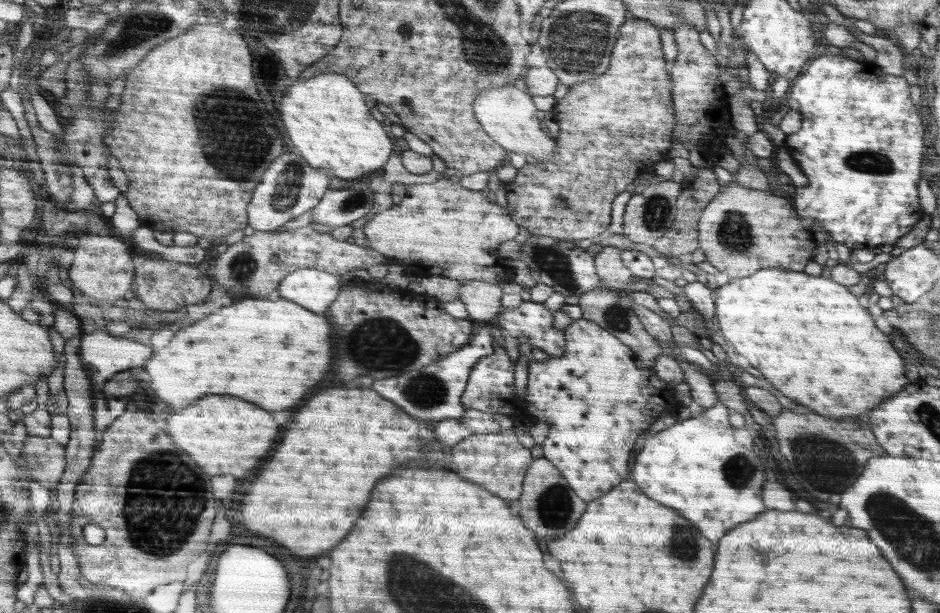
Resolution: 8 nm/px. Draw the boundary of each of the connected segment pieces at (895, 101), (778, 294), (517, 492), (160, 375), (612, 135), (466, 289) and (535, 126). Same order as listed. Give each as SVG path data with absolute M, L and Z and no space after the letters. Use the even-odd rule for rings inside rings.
M820 51L795 79L796 83L788 92L790 98L800 104L802 116L814 116L803 118L800 130L786 135L784 144L809 180L810 186L796 188L794 196L794 205L800 208L804 224L808 226L814 220L820 220L835 242L841 242L851 250L880 244L894 245L924 216L916 190L924 152L924 126L921 114L910 100L906 79L890 74L878 76L874 68L866 66L866 61Z
M764 268L756 271L752 276L748 276L744 282L742 280L730 280L726 285L717 286L715 299L714 321L719 326L719 332L724 335L735 348L737 355L745 356L748 363L762 372L762 376L774 384L774 388L779 390L784 396L791 398L797 404L810 408L812 412L820 412L820 416L828 418L856 418L866 417L873 408L883 404L887 398L892 398L897 392L900 392L907 386L908 378L904 376L904 362L898 356L898 352L892 348L890 340L880 332L874 322L872 315L866 308L858 304L858 298L850 294L850 288L840 284L838 281L826 278L816 278L816 276L804 274L804 272L794 272L790 269Z
M514 429L490 434L473 434L450 447L452 454L452 468L466 480L484 486L492 494L504 500L516 500L522 494L523 482L527 470L533 461L530 449L525 448L518 441L518 434Z
M282 297L276 302L248 298L246 302L224 308L218 314L212 314L200 320L198 324L182 330L166 350L156 352L156 356L148 364L148 372L154 378L152 386L158 392L158 396L166 398L166 402L176 408L190 408L194 402L208 394L232 394L252 400L252 404L260 404L260 408L276 412L298 406L306 398L306 394L310 394L312 388L326 378L326 374L332 368L334 356L330 334L332 328L326 318L316 316L314 312L294 302L288 302Z
M630 16L620 32L612 66L600 78L585 80L588 84L573 84L576 88L570 88L553 108L560 126L556 138L560 140L560 156L536 166L527 163L514 180L505 183L506 212L532 235L580 241L607 233L612 200L640 172L652 173L654 164L662 161L672 144L677 120L672 114L670 80L658 27Z
M469 280L462 282L459 293L470 319L489 322L496 320L502 307L500 299L503 292L499 285Z
M514 85L487 88L487 90L488 92L481 90L481 94L484 96L477 96L473 108L477 120L492 137L492 140L497 140L510 152L528 154L536 160L546 160L546 158L554 156L556 142L540 130L540 120L536 118L536 106L534 106L534 102L528 93Z

